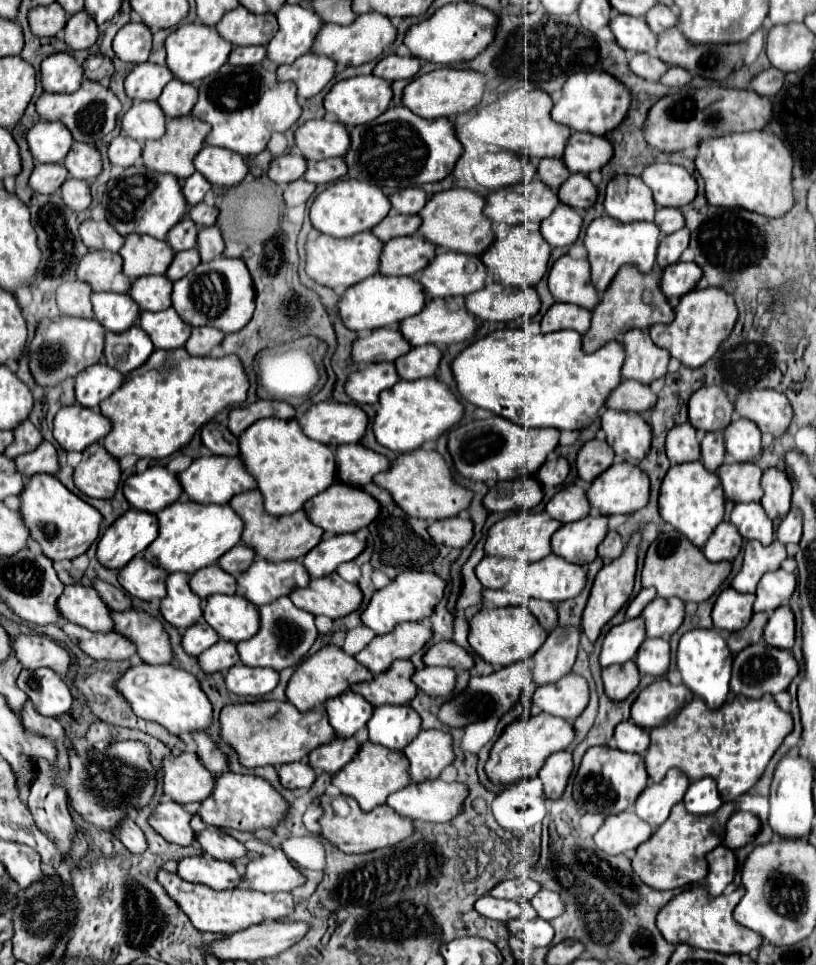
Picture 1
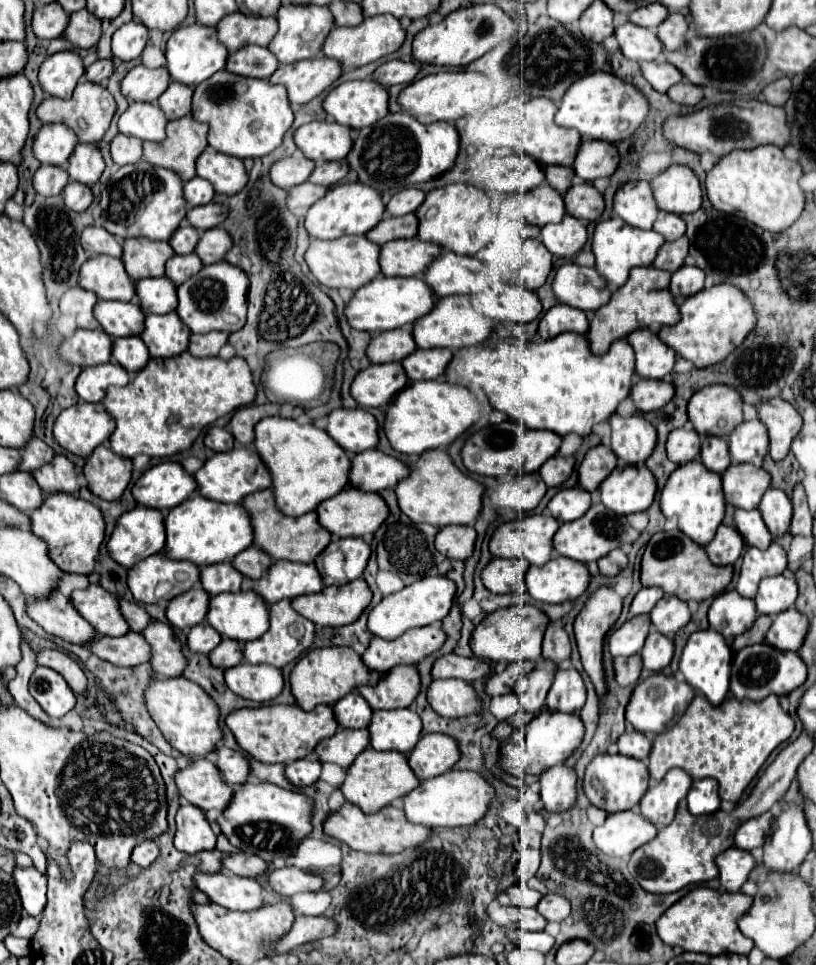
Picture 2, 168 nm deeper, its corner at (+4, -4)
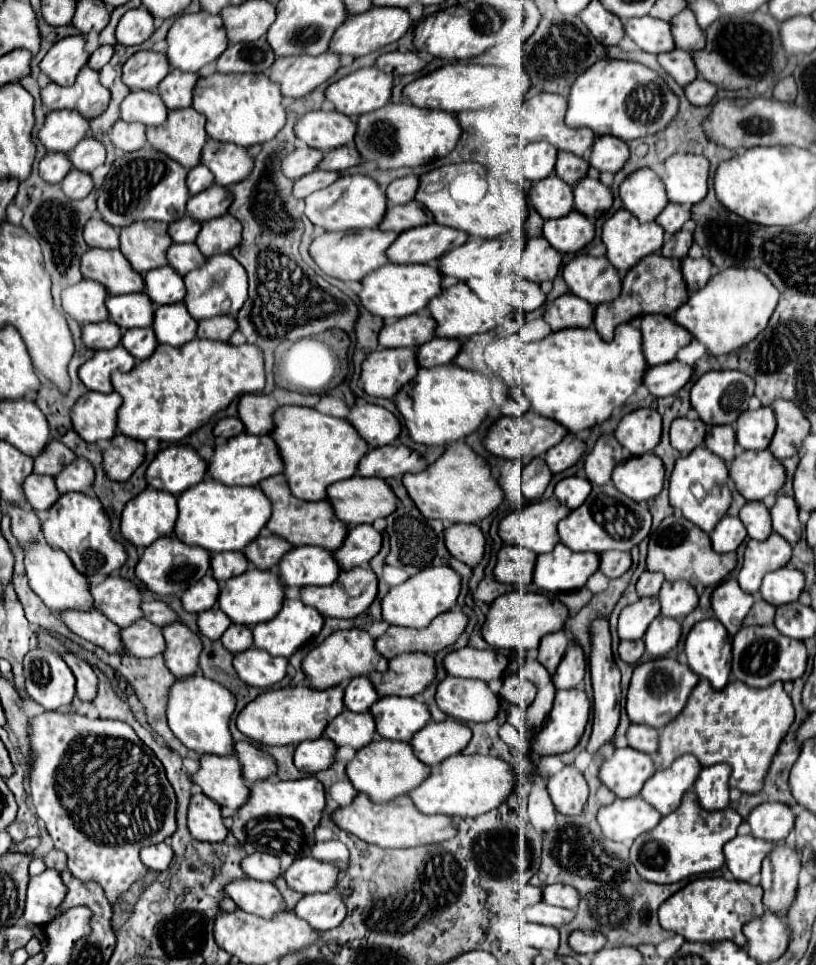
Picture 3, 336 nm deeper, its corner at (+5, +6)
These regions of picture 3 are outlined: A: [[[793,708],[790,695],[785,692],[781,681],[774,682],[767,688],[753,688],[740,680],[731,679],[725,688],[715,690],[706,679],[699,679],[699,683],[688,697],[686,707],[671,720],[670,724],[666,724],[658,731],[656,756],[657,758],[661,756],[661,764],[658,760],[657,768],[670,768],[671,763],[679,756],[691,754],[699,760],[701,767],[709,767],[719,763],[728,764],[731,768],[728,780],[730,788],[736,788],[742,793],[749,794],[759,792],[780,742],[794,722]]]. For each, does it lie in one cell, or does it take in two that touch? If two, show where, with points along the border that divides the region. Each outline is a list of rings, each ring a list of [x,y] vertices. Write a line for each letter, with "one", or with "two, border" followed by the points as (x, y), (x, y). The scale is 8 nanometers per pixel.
A: one

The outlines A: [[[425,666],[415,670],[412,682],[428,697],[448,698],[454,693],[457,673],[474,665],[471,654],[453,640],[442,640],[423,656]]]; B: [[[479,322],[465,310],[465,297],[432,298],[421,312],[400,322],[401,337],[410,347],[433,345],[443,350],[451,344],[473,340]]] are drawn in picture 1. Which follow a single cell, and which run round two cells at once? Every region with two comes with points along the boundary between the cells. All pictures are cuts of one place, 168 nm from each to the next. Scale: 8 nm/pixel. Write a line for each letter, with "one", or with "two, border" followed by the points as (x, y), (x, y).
A: two, border (425, 666), (445, 665), (457, 672)
B: one

